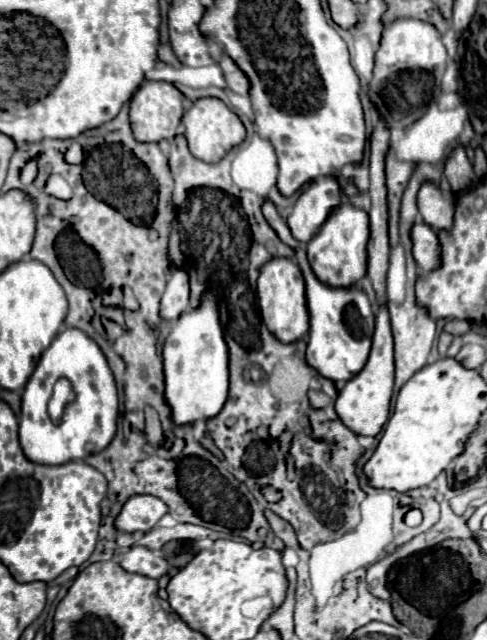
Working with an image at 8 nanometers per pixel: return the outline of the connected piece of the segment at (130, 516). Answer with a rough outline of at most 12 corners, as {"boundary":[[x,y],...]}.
{"boundary":[[131,496],[115,530],[149,532],[167,504],[155,496]]}

